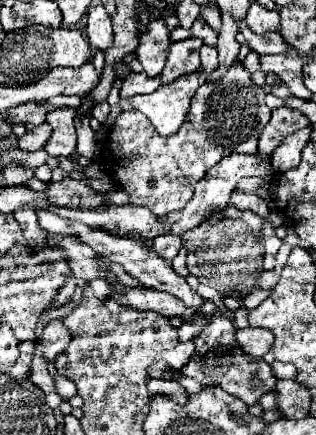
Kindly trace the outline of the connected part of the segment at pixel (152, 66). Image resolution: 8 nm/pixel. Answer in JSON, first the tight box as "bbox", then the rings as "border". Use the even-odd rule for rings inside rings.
{"bbox":[137,18,169,76],"border":[[[155,18],[149,22],[147,30],[139,38],[139,48],[137,48],[137,58],[143,66],[143,72],[147,76],[157,76],[161,74],[167,58],[167,48],[169,48],[169,30],[163,20]]]}

